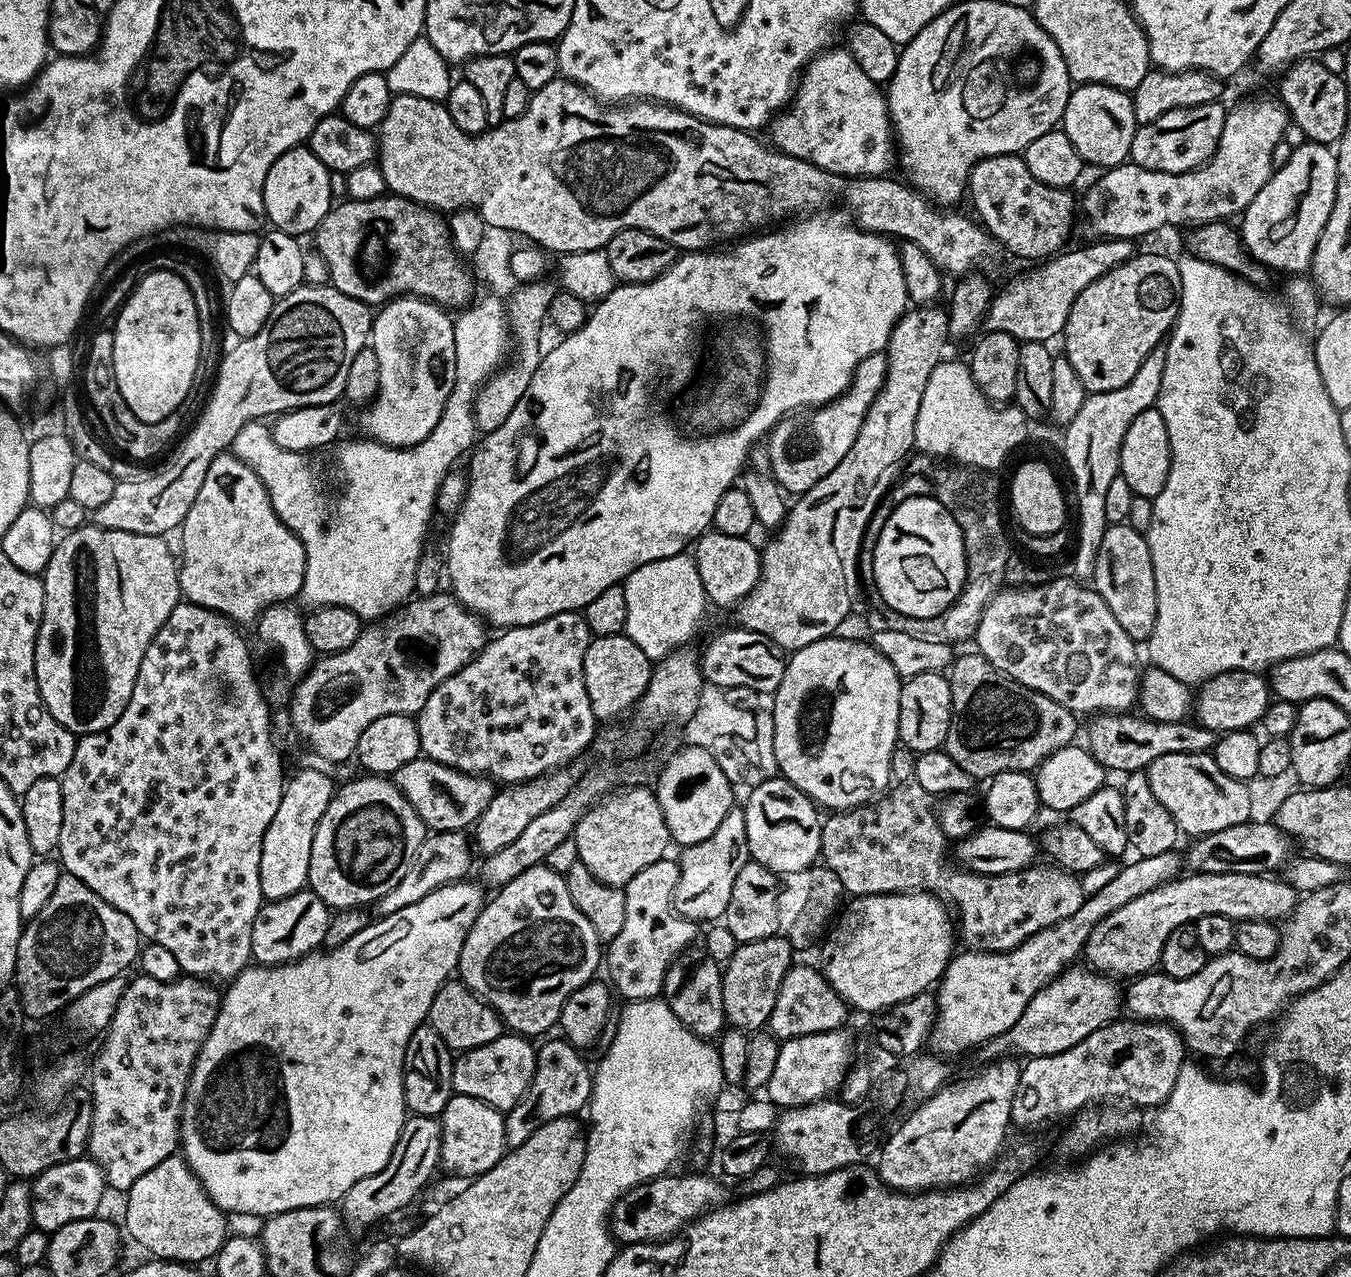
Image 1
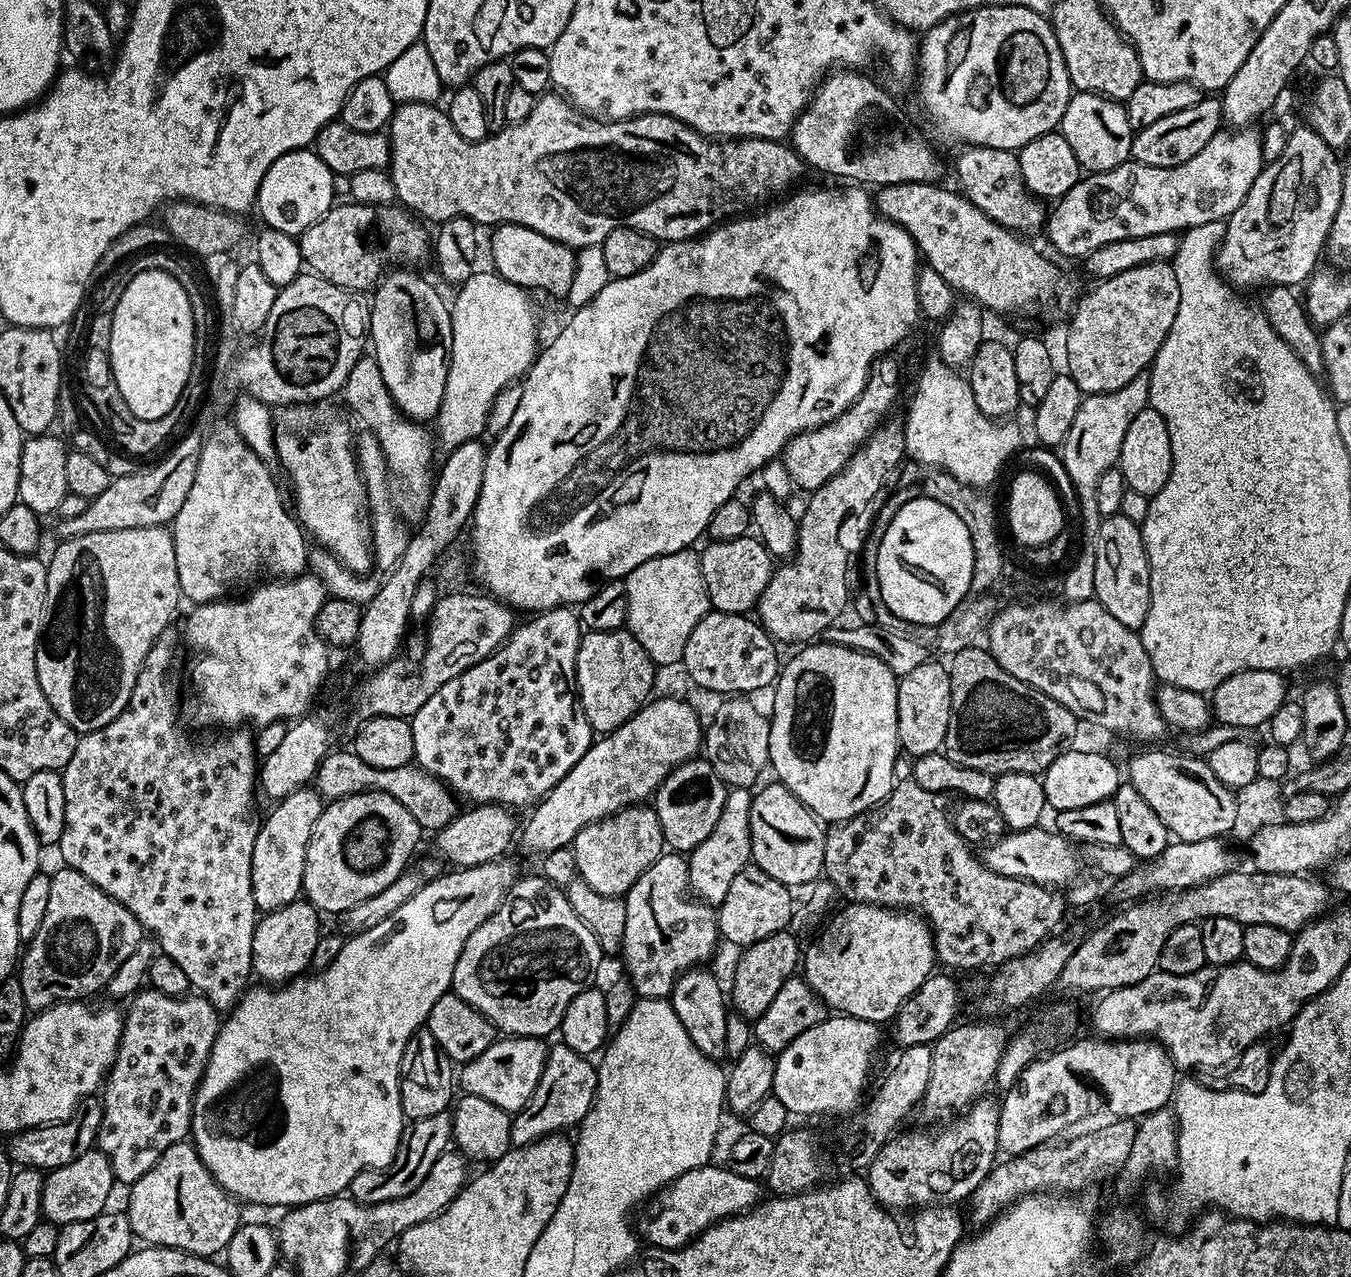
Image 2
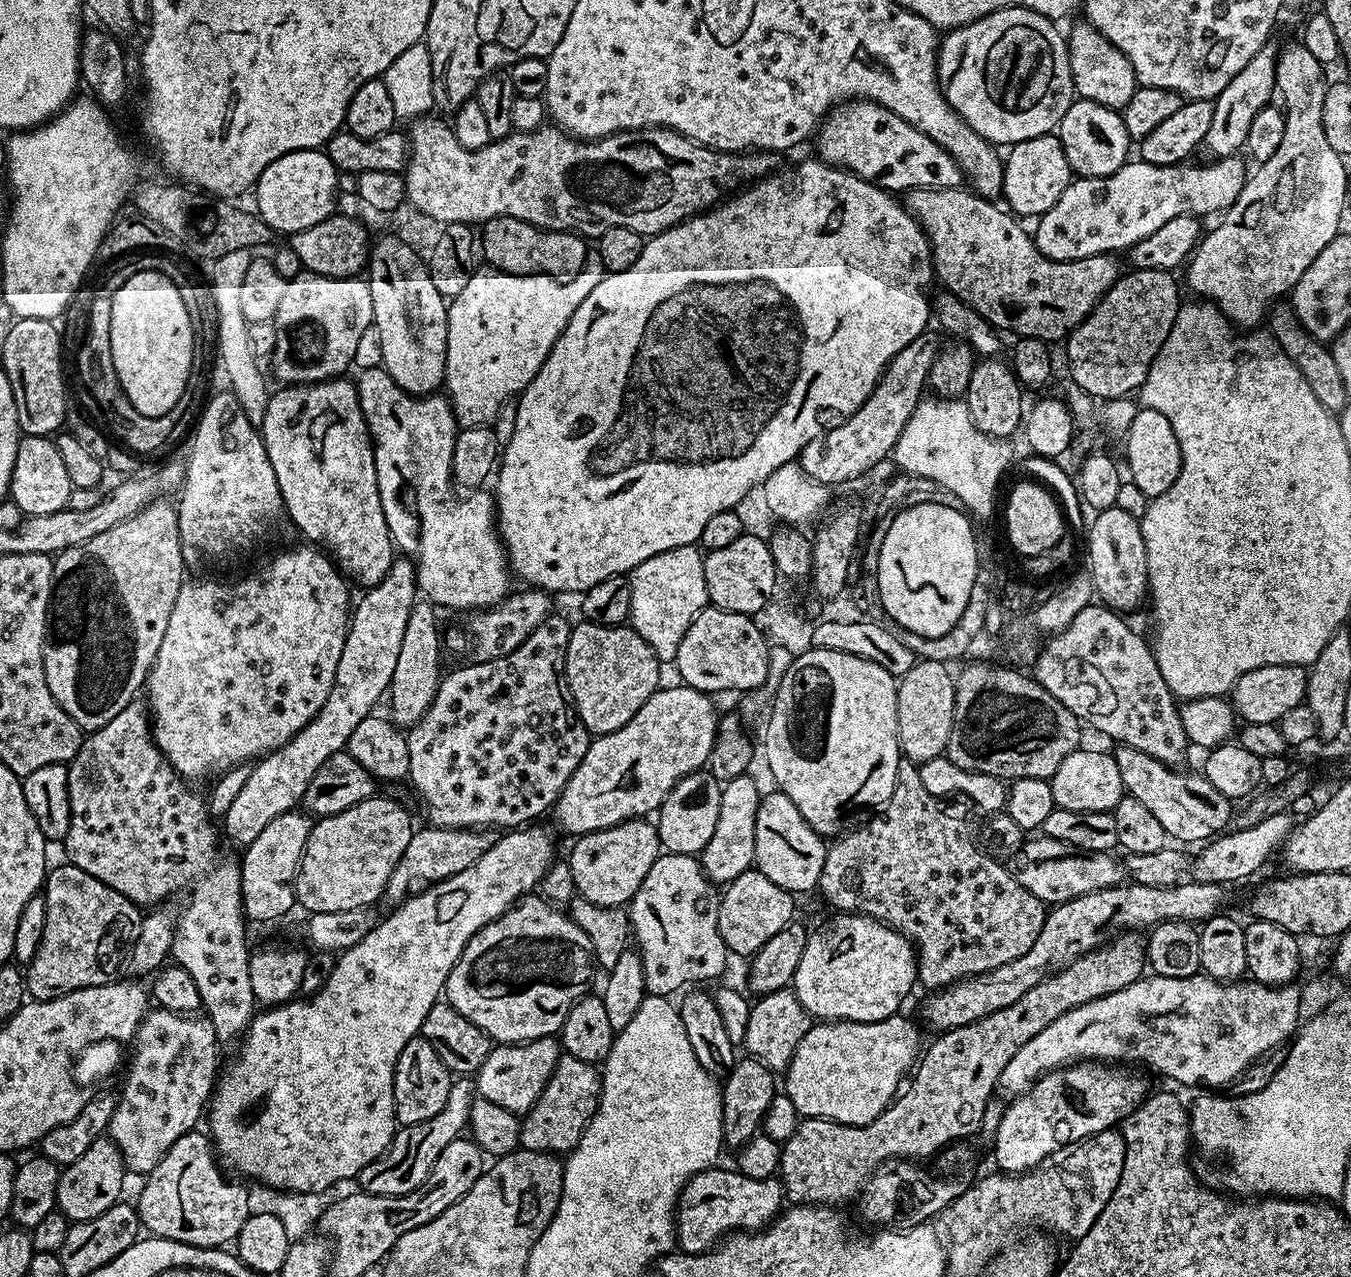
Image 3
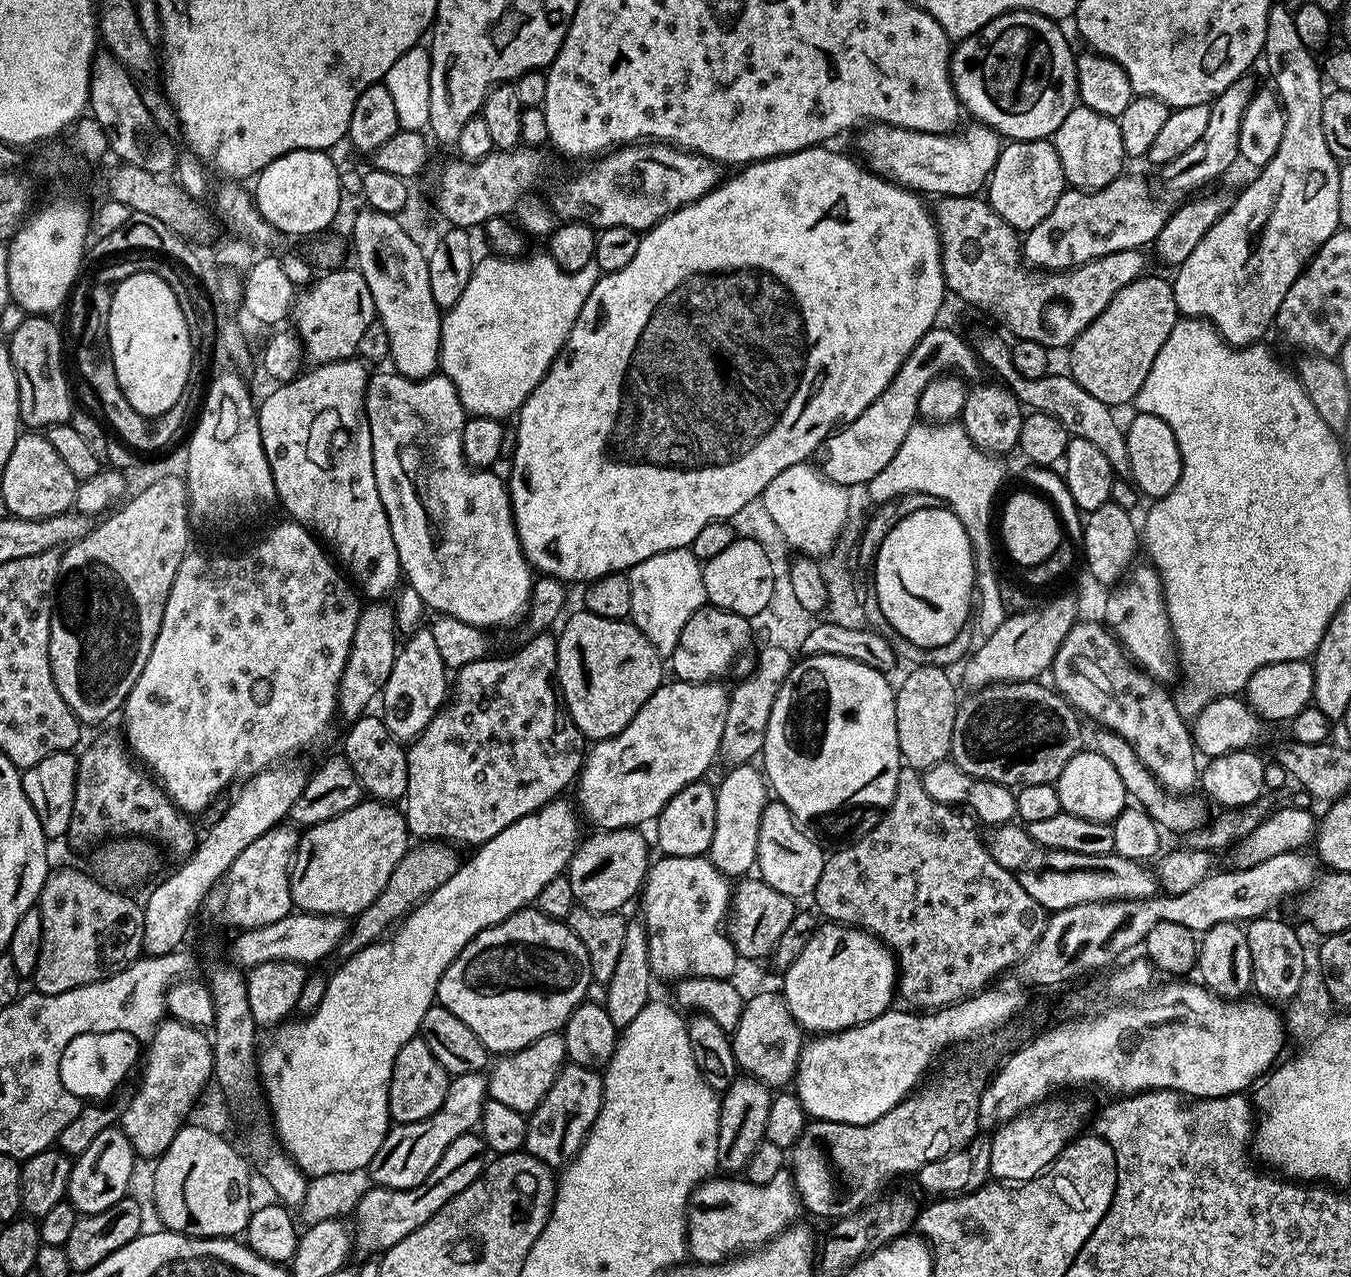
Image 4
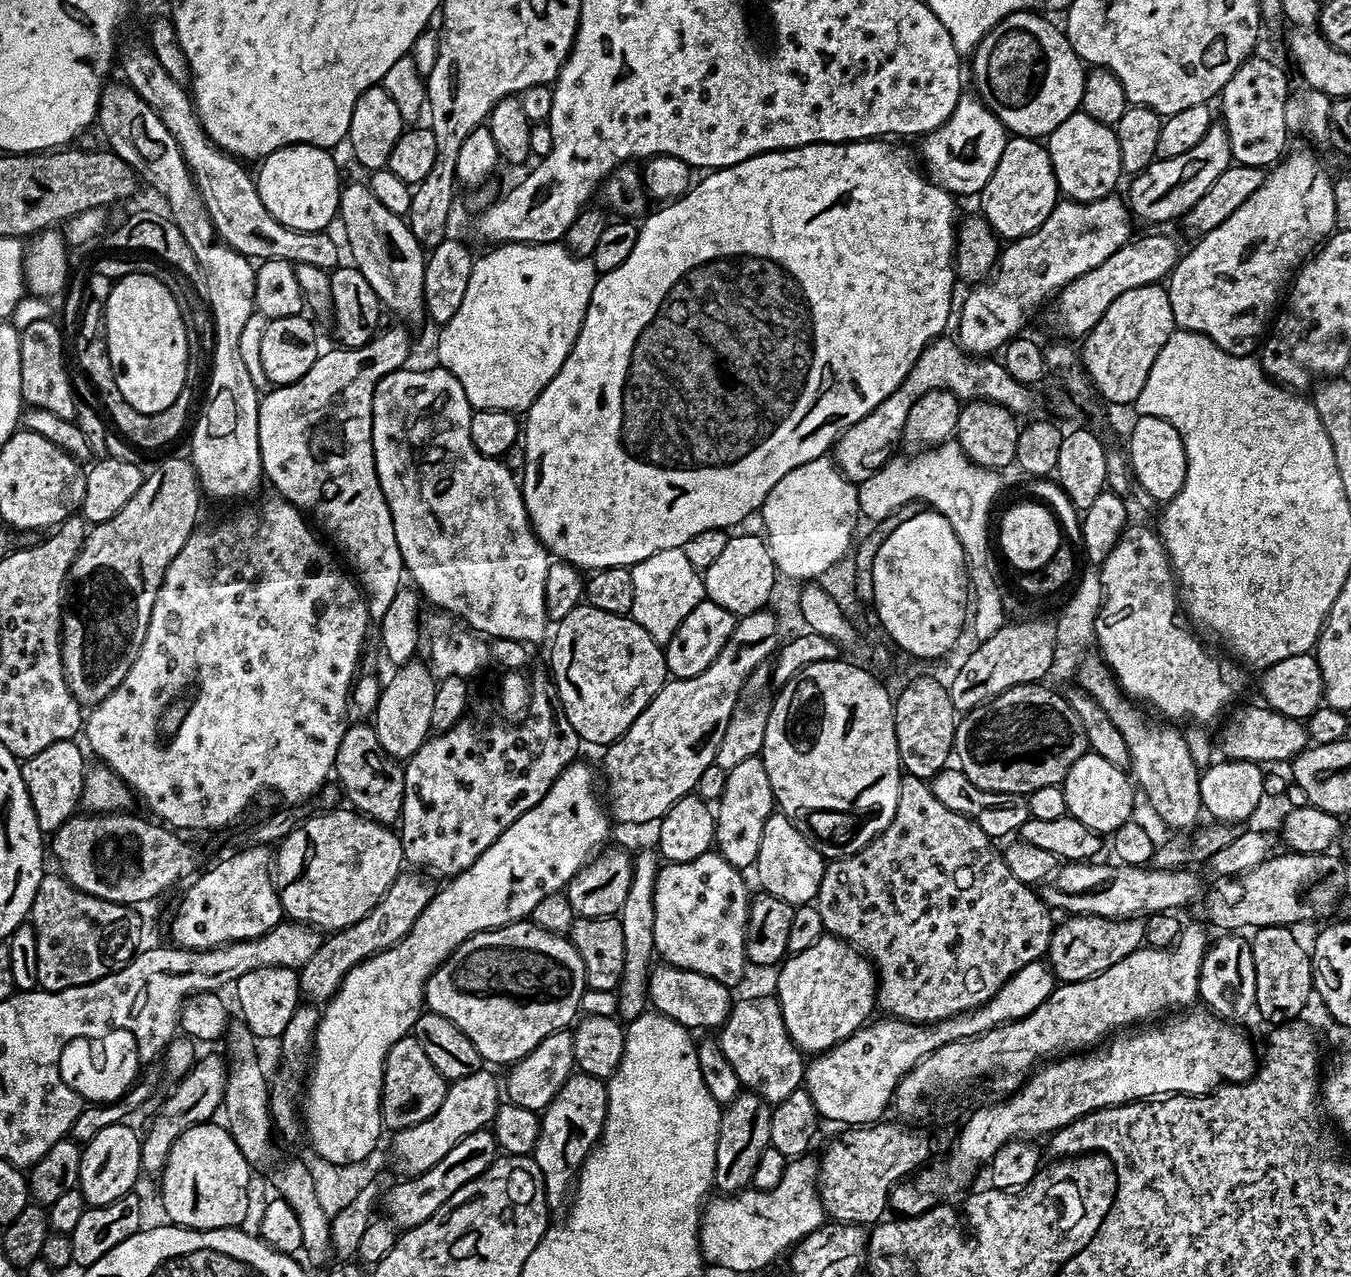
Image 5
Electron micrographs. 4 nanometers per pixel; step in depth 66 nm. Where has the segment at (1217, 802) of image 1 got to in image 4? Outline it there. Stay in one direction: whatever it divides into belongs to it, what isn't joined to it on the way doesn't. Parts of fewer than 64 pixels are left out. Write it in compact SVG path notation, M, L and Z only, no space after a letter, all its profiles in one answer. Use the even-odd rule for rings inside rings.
M1100 730L1097 733L1094 750L1098 754L1102 754L1102 758L1106 758L1106 762L1110 762L1110 766L1114 766L1118 778L1122 778L1122 786L1126 786L1129 797L1143 808L1160 825L1161 829L1168 831L1169 828L1172 832L1183 834L1195 828L1201 828L1209 819L1209 805L1203 795L1176 795L1169 792L1156 781L1156 776L1145 766L1142 758L1138 758L1138 754L1134 754L1134 746L1130 746L1130 742L1126 742L1126 738L1107 730Z

